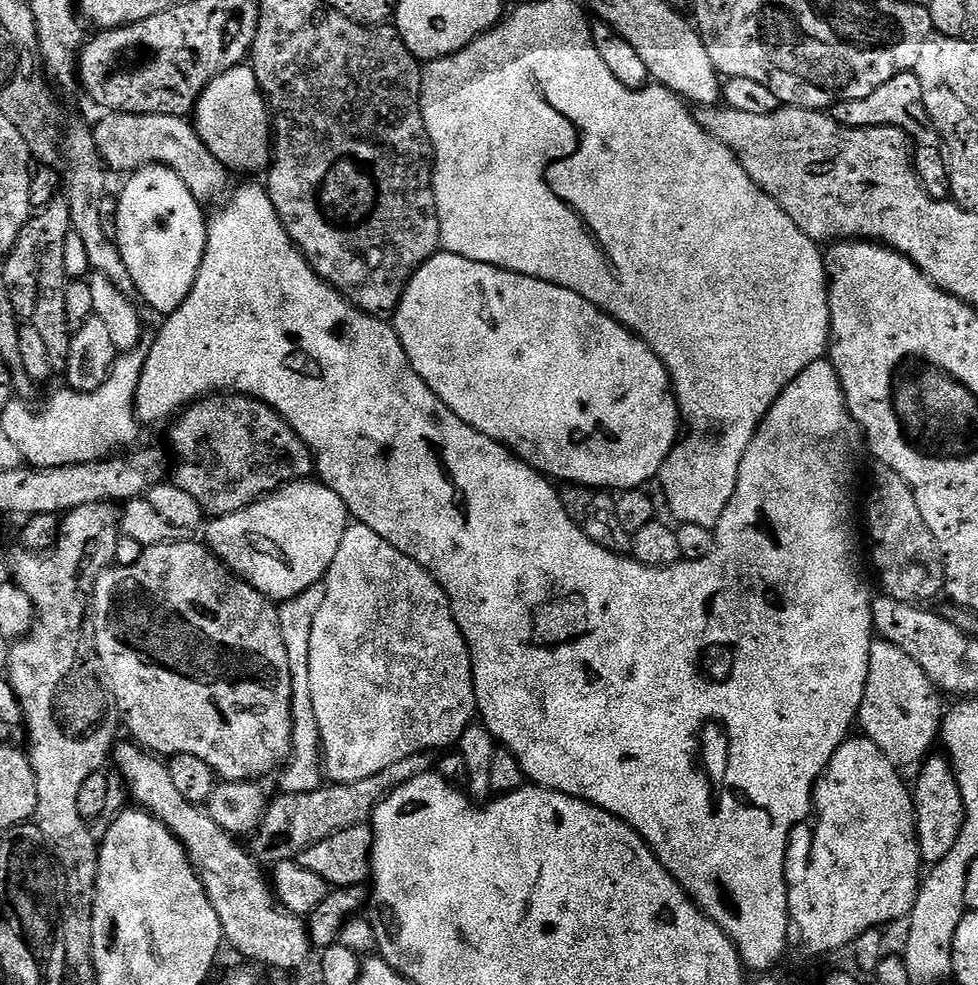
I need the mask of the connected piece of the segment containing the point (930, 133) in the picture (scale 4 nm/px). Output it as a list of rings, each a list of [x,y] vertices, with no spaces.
[[[915,71],[903,72],[890,78],[890,82],[886,82],[886,86],[878,86],[878,90],[870,94],[870,98],[842,102],[835,109],[834,115],[841,122],[874,122],[878,128],[900,128],[912,142],[916,172],[924,181],[924,189],[928,191],[928,195],[934,200],[951,197],[952,187],[944,145],[924,105],[922,82],[918,82]]]

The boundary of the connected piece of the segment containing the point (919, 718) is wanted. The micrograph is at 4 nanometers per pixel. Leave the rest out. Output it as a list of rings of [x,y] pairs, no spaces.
[[[875,639],[868,652],[866,690],[863,691],[862,706],[857,721],[863,735],[875,742],[886,758],[896,767],[906,770],[908,766],[919,765],[930,753],[931,746],[942,730],[944,705],[936,684],[905,651],[885,640]]]

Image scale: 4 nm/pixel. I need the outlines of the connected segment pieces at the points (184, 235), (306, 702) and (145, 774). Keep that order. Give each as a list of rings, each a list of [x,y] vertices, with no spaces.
[[[148,164],[133,171],[127,179],[129,180],[125,182],[124,189],[118,192],[116,245],[120,247],[126,270],[130,270],[130,278],[138,296],[156,312],[174,313],[190,294],[202,266],[208,241],[206,212],[204,216],[200,209],[201,201],[190,190],[190,186],[186,186],[184,179],[164,164]]]
[[[319,583],[279,605],[282,640],[286,642],[286,654],[290,654],[292,675],[292,754],[279,776],[281,789],[294,794],[318,790],[326,780],[320,751],[320,727],[314,714],[314,698],[310,698],[310,633],[314,630],[314,618],[318,618],[324,599],[326,590],[323,583]]]
[[[135,742],[117,743],[114,748],[114,764],[120,767],[119,775],[126,781],[126,792],[129,797],[137,800],[139,807],[145,812],[151,812],[157,820],[161,820],[167,828],[176,835],[188,855],[196,875],[206,890],[206,898],[210,898],[210,906],[214,906],[214,914],[218,914],[218,922],[222,922],[224,939],[236,952],[241,952],[248,960],[258,960],[262,964],[269,964],[272,968],[300,968],[308,960],[308,955],[314,952],[312,940],[308,937],[307,923],[301,917],[286,910],[276,899],[269,877],[260,861],[253,858],[251,851],[244,848],[239,839],[231,836],[210,814],[199,804],[192,804],[182,796],[181,791],[174,786],[170,776],[168,764],[159,755],[145,750]]]

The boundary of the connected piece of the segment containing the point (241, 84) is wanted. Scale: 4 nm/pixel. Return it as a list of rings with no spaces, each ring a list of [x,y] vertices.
[[[247,63],[219,73],[205,86],[195,107],[194,127],[210,154],[233,173],[263,173],[267,169],[274,139],[270,109],[258,86],[258,78]]]

